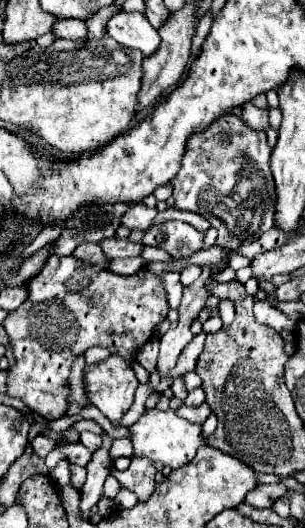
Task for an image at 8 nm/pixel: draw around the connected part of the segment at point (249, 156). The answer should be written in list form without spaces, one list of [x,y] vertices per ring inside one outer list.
[[[232,113],[188,139],[182,167],[170,183],[174,187],[174,207],[208,219],[210,225],[218,229],[216,245],[228,251],[250,245],[274,227],[276,185],[270,173],[266,133],[248,127]]]

